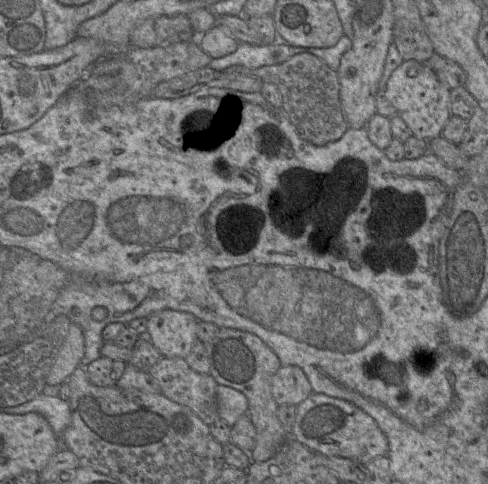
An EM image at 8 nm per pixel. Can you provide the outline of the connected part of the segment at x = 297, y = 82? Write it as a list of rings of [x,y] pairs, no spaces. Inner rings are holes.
[[[296,54],[280,64],[254,69],[231,66],[221,72],[258,77],[263,82],[275,84],[281,95],[282,109],[287,113],[290,122],[304,140],[316,146],[340,139],[349,129],[340,101],[338,75],[324,61],[312,54]]]

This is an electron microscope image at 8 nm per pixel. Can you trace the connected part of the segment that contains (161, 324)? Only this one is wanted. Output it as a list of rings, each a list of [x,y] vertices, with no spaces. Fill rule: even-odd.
[[[160,310],[147,317],[146,337],[163,357],[184,359],[198,340],[198,321],[190,313]]]

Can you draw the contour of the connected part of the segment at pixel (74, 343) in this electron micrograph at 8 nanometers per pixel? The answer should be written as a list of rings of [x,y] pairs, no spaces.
[[[70,323],[67,338],[62,345],[47,377],[47,385],[61,385],[66,382],[85,353],[84,335],[81,328]]]

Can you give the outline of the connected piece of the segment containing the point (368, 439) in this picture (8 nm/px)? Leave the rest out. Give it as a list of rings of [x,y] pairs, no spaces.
[[[314,393],[298,407],[295,426],[290,437],[297,440],[311,451],[326,457],[342,457],[367,464],[371,460],[388,456],[389,443],[376,421],[356,405],[337,398]]]

